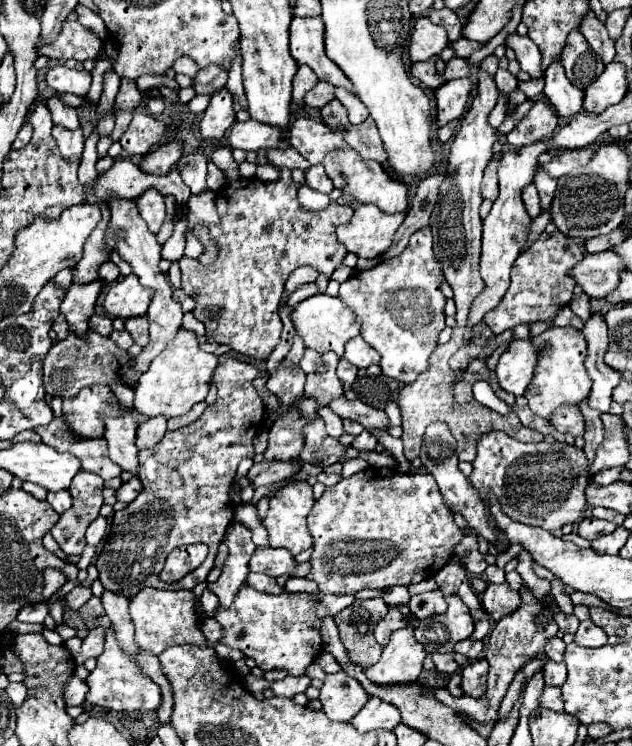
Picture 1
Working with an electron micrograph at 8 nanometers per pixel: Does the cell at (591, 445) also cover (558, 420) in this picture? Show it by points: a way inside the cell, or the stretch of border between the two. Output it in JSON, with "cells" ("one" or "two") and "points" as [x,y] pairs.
{"cells":"two","points":[[579,407],[586,421],[585,434],[583,435],[583,438]]}

